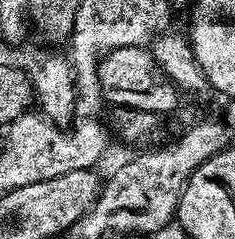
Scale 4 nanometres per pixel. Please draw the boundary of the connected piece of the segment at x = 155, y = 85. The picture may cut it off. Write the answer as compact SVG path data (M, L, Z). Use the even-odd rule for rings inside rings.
M148 47L116 48L97 62L97 73L101 83L101 95L117 108L134 108L144 112L173 112L177 108L179 89L153 57Z

